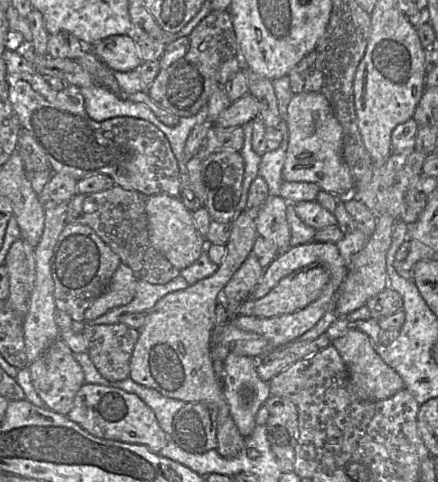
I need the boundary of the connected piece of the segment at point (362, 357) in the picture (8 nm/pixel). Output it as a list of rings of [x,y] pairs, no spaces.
[[[351,325],[342,336],[331,341],[331,345],[338,350],[348,369],[347,390],[353,398],[360,401],[379,401],[405,389],[400,375],[381,359],[370,338],[360,329]]]

